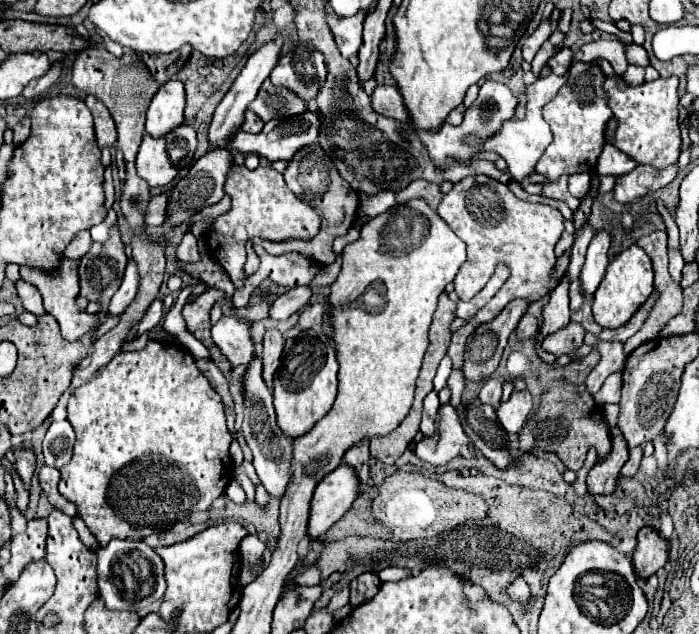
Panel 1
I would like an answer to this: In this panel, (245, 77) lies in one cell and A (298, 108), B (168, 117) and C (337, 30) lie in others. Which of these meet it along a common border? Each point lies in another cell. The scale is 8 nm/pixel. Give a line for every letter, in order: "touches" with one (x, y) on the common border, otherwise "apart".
A: touches (257, 92)
B: apart
C: apart

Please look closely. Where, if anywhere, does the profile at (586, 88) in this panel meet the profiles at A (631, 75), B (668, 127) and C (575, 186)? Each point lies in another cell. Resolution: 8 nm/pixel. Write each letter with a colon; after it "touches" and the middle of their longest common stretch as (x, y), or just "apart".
A: apart
B: touches (607, 97)
C: touches (578, 172)

